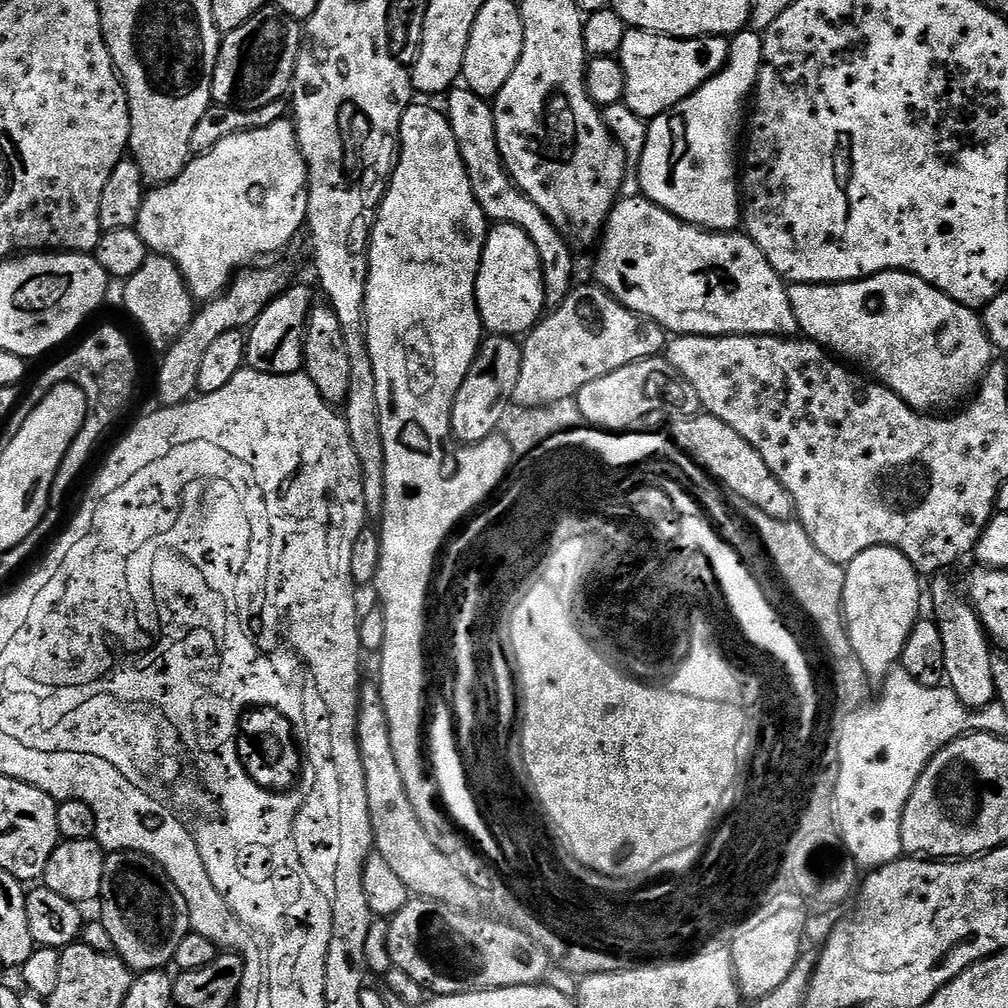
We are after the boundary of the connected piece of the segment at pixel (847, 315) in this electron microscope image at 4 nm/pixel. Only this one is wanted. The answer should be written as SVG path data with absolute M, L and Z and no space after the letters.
M879 272L876 276L868 276L865 280L851 280L845 284L809 284L804 292L792 301L792 309L796 312L796 323L799 331L809 340L815 340L825 349L831 350L837 357L849 356L860 364L865 364L873 372L875 379L892 392L896 392L906 403L917 410L940 410L943 404L952 404L963 392L968 392L977 387L978 381L988 371L993 363L994 349L984 333L983 319L973 309L964 304L959 304L954 298L950 298L942 290L938 290L932 284L928 284L922 278L918 278L912 272Z

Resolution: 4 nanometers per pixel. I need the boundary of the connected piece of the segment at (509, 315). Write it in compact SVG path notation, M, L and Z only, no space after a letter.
M497 223L489 231L476 279L476 301L485 329L489 333L497 332L497 337L520 338L540 323L546 312L544 266L526 230L513 224Z

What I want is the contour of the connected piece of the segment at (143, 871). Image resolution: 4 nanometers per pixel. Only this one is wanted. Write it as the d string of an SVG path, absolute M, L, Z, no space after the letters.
M143 854L129 860L132 861L113 880L111 877L107 881L102 928L112 940L115 955L133 973L158 972L175 961L178 946L193 931L190 910L159 862Z

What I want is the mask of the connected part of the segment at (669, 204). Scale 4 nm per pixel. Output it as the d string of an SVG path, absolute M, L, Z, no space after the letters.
M748 44L737 52L735 49L734 55L718 75L707 80L698 91L687 96L671 111L659 113L658 120L668 124L668 128L653 127L648 134L648 144L638 156L640 184L647 199L685 224L695 224L697 228L707 228L709 232L734 232L741 227L742 188L740 192L740 184L736 181L736 135L744 120L744 99L755 86L759 72L760 52L754 45Z

